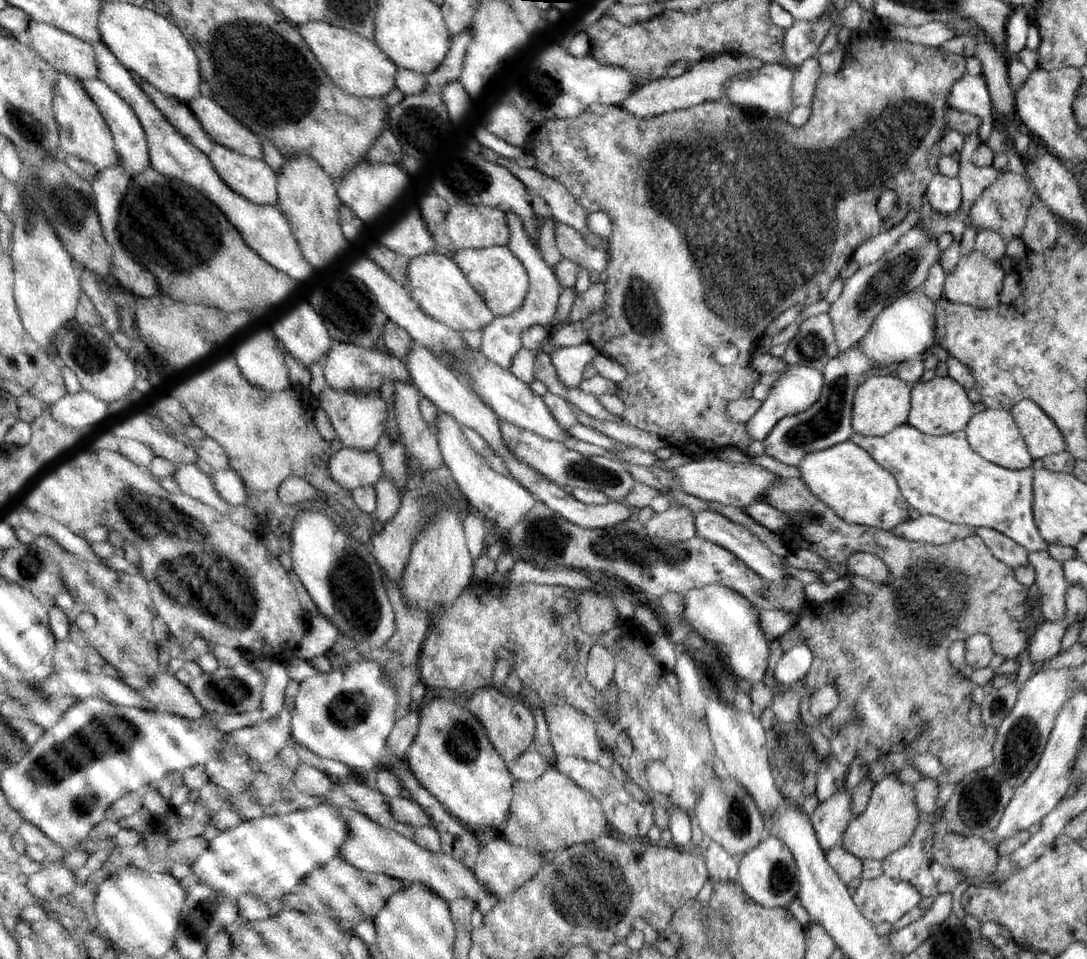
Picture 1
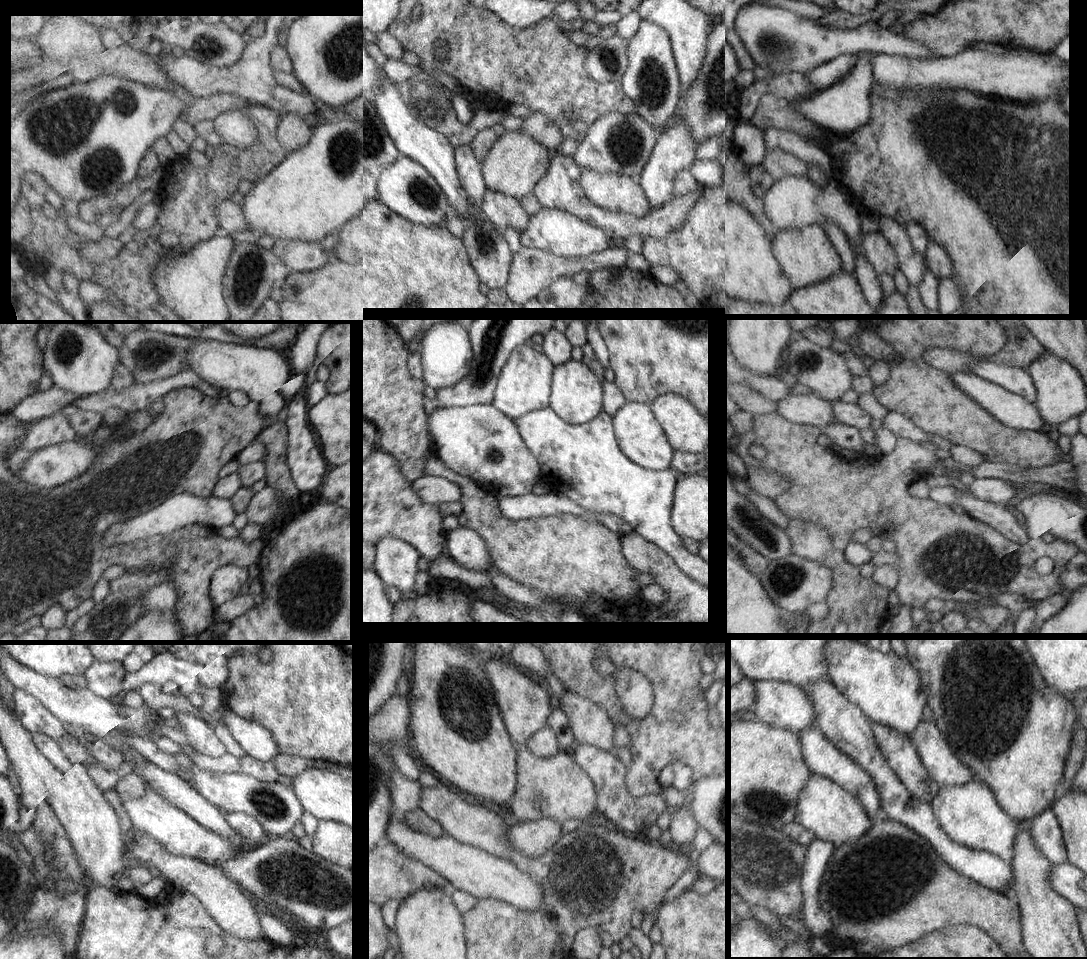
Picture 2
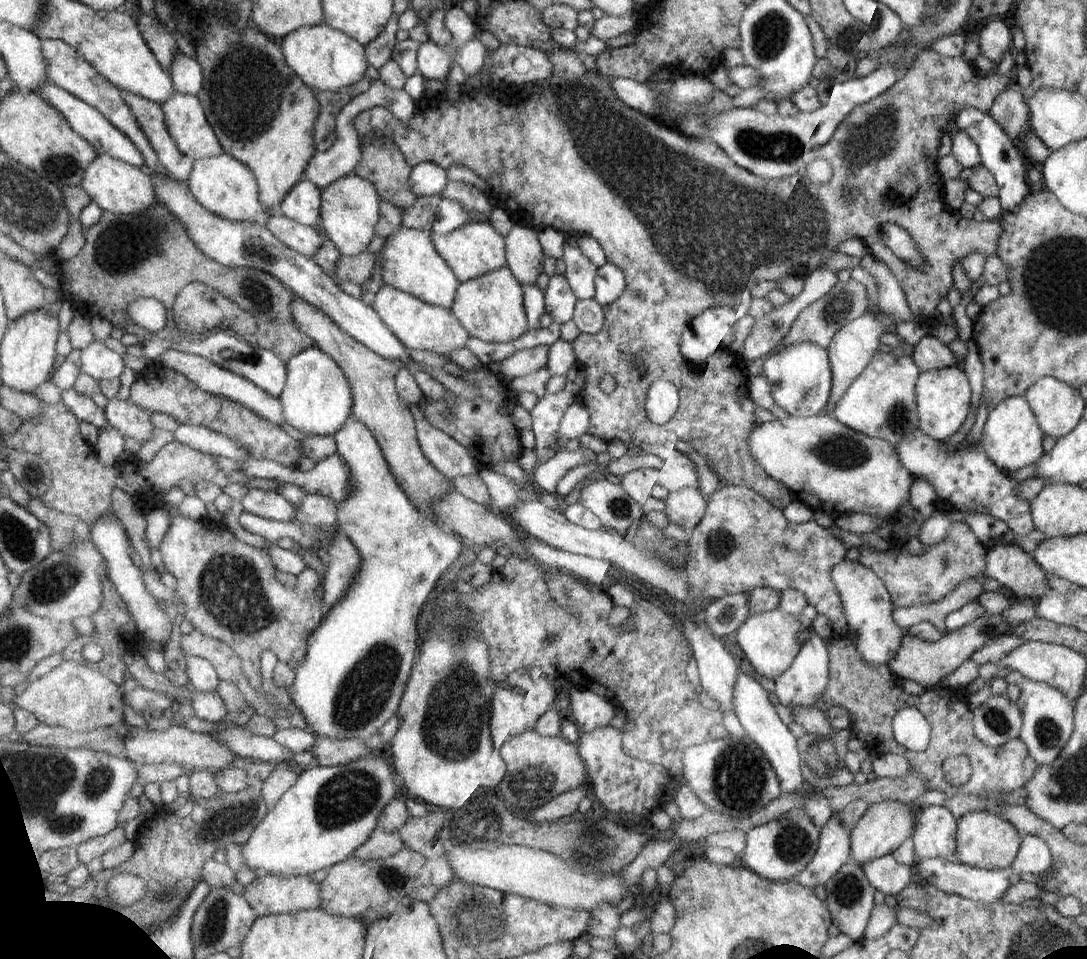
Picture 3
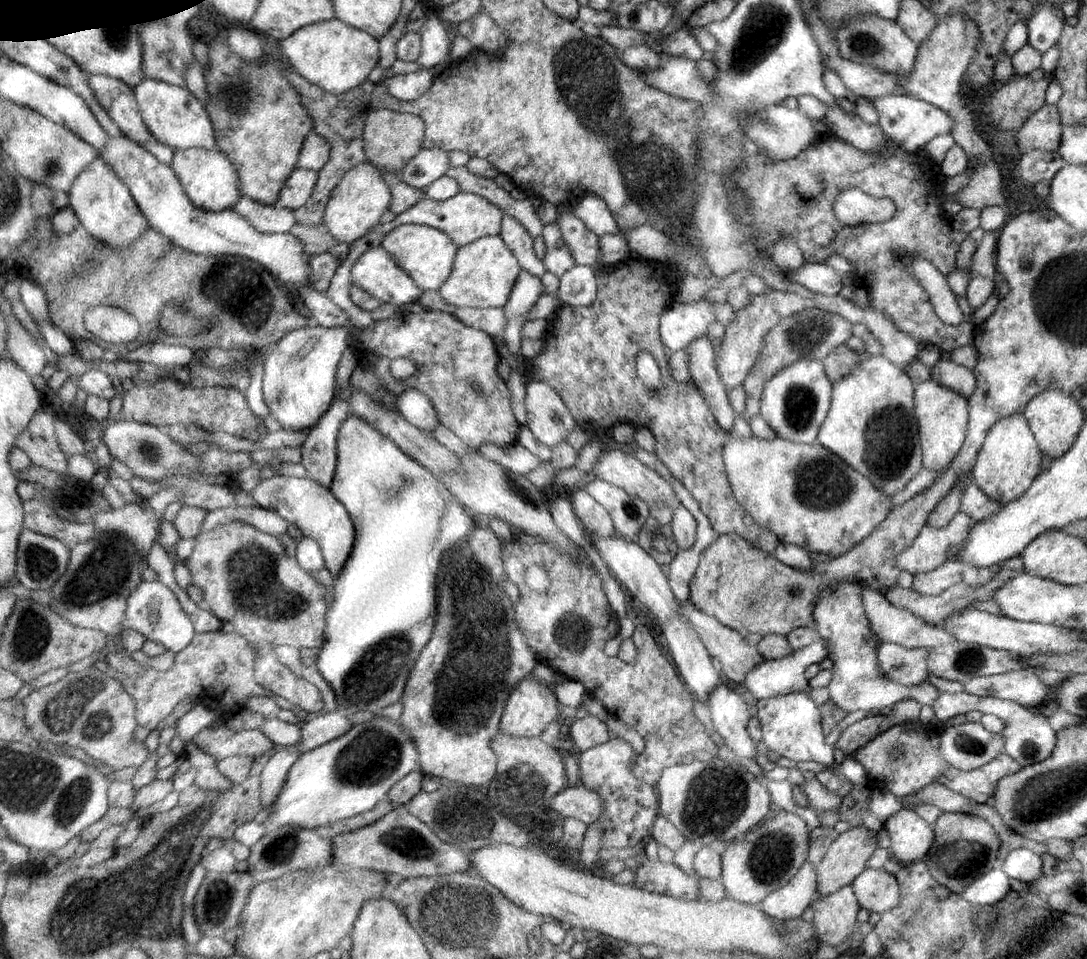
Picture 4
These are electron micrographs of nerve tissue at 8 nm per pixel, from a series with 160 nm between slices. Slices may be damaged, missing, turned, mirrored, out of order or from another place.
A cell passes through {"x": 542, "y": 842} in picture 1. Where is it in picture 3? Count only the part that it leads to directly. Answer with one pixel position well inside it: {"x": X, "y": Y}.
{"x": 539, "y": 769}

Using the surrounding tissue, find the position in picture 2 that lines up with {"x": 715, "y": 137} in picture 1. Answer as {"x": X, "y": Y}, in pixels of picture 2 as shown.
{"x": 1023, "y": 132}

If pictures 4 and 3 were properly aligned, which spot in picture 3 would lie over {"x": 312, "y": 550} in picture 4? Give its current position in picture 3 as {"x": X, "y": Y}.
{"x": 296, "y": 564}

